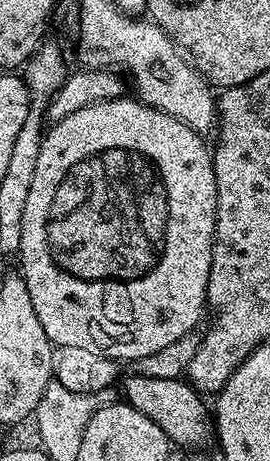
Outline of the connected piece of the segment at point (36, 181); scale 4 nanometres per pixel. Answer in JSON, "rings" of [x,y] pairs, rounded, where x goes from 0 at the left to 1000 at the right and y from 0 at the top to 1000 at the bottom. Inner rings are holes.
{"rings":[[[478,208],[437,210],[426,219],[359,219],[326,232],[296,232],[296,241],[267,241],[267,249],[196,265],[167,282],[148,319],[148,345],[133,345],[133,373],[89,449],[89,492],[74,501],[67,549],[74,560],[81,557],[74,590],[96,610],[104,640],[119,640],[119,666],[133,666],[133,692],[148,692],[163,727],[178,727],[178,735],[204,751],[304,753],[352,764],[356,770],[419,774],[437,785],[478,787],[519,779],[522,772],[604,759],[622,744],[667,735],[685,720],[711,718],[737,703],[748,670],[756,679],[767,668],[763,633],[770,597],[785,588],[800,484],[793,343],[781,317],[763,317],[748,306],[759,306],[752,291],[730,289],[681,265],[656,262],[589,236],[548,232]],[[378,306],[407,306],[407,317],[493,317],[496,323],[533,323],[596,360],[615,401],[626,401],[630,492],[615,557],[600,557],[600,577],[589,577],[578,592],[556,594],[537,610],[511,610],[507,618],[474,618],[463,610],[422,610],[411,618],[289,618],[289,610],[230,601],[230,592],[215,592],[215,581],[200,584],[200,575],[185,575],[185,557],[170,557],[170,505],[156,505],[156,488],[170,488],[170,453],[185,453],[200,401],[230,393],[230,375],[244,375],[244,367],[259,367],[259,358],[274,358],[289,341],[319,341],[319,332],[378,323]]]}

